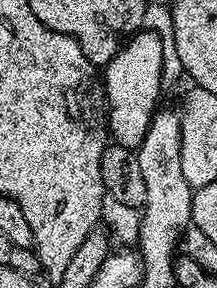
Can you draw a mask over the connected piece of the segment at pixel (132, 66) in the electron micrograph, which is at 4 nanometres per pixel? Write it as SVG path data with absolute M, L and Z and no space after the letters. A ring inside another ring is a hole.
M139 31L127 40L121 51L104 66L104 84L106 86L106 107L108 110L108 133L113 144L137 150L144 143L144 135L148 135L148 127L152 123L159 108L158 96L162 93L162 60L168 57L168 49L154 33Z

